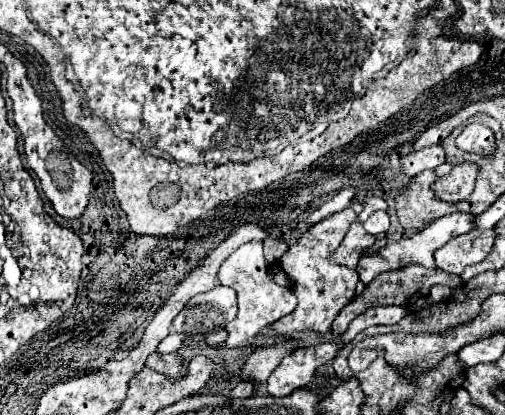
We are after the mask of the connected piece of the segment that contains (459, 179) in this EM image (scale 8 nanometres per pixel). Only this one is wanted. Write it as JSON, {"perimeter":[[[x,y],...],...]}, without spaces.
{"perimeter":[[[471,162],[457,164],[447,176],[439,178],[433,184],[435,196],[441,198],[443,202],[449,202],[449,204],[457,204],[457,202],[469,198],[469,194],[473,192],[477,172],[479,172],[477,164],[471,164]]]}

